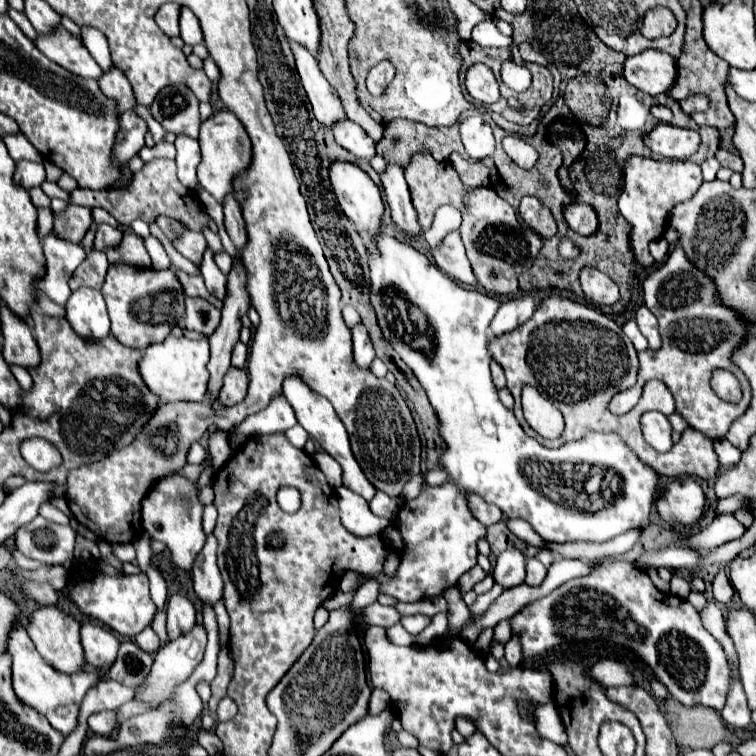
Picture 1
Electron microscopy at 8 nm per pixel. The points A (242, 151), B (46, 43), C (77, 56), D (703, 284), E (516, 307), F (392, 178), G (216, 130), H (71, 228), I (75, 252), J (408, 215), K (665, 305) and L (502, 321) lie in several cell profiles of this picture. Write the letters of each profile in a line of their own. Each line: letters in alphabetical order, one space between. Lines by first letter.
A G
B C
D K
E L
F J
H
I

